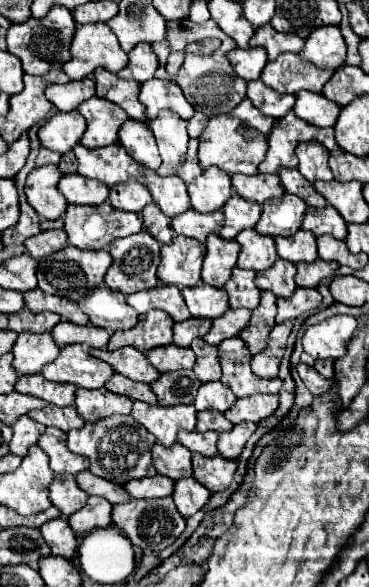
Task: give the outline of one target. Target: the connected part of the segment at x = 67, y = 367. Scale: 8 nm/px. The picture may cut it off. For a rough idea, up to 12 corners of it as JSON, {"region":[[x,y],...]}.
{"region":[[81,345],[63,347],[43,377],[99,389],[115,373]]}

